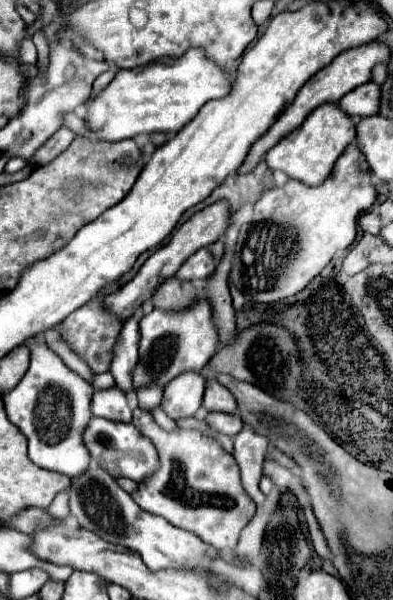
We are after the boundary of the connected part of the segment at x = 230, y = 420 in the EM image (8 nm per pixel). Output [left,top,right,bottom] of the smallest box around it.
[204,413,244,435]

